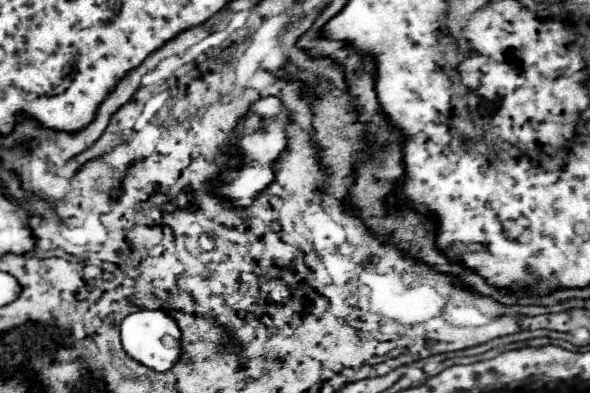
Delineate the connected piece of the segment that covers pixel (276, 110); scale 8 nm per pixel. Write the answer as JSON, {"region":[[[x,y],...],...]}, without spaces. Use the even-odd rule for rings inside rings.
{"region":[[[261,98],[259,102],[253,104],[251,112],[263,114],[263,116],[275,116],[275,114],[281,114],[283,108],[281,108],[281,102],[277,98]]]}

